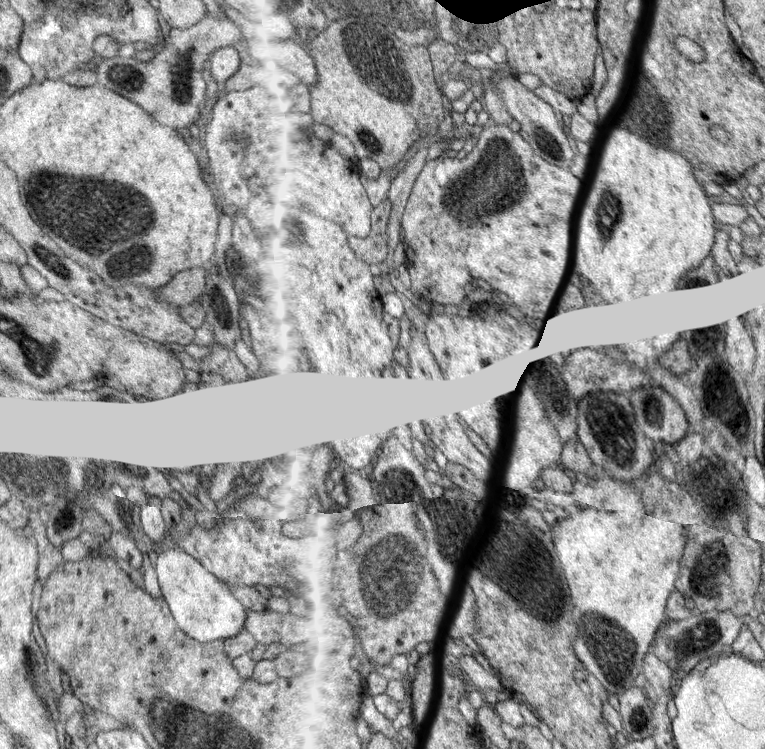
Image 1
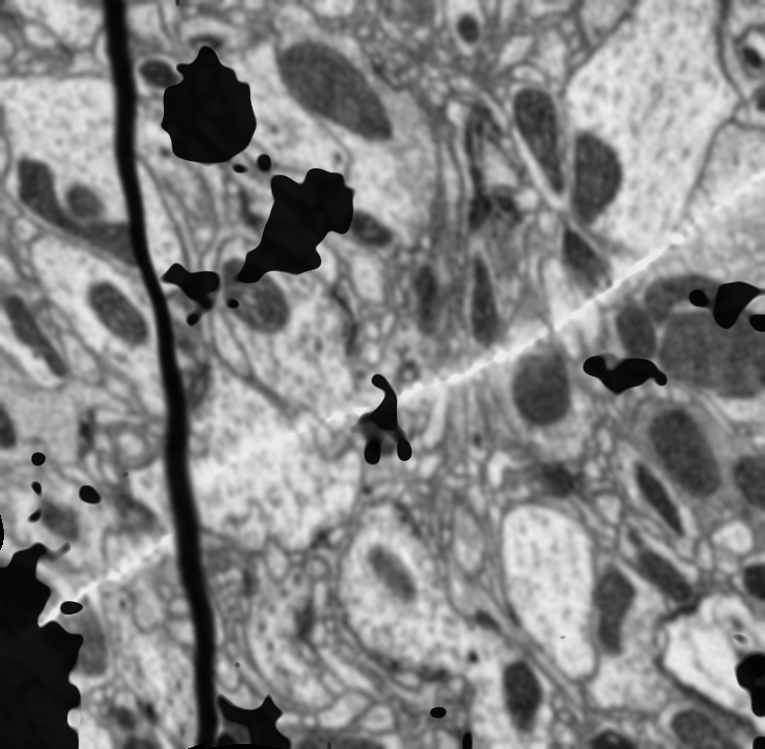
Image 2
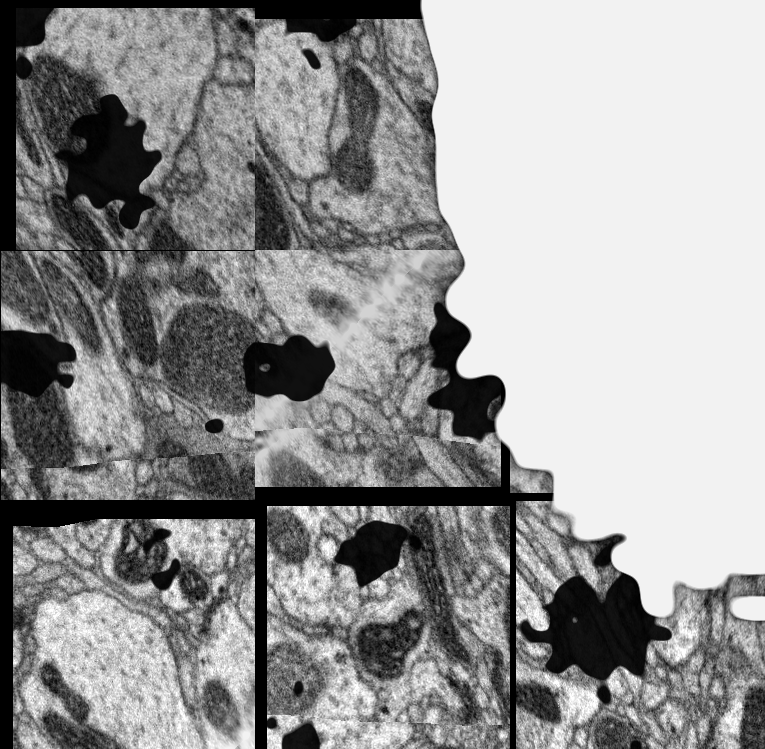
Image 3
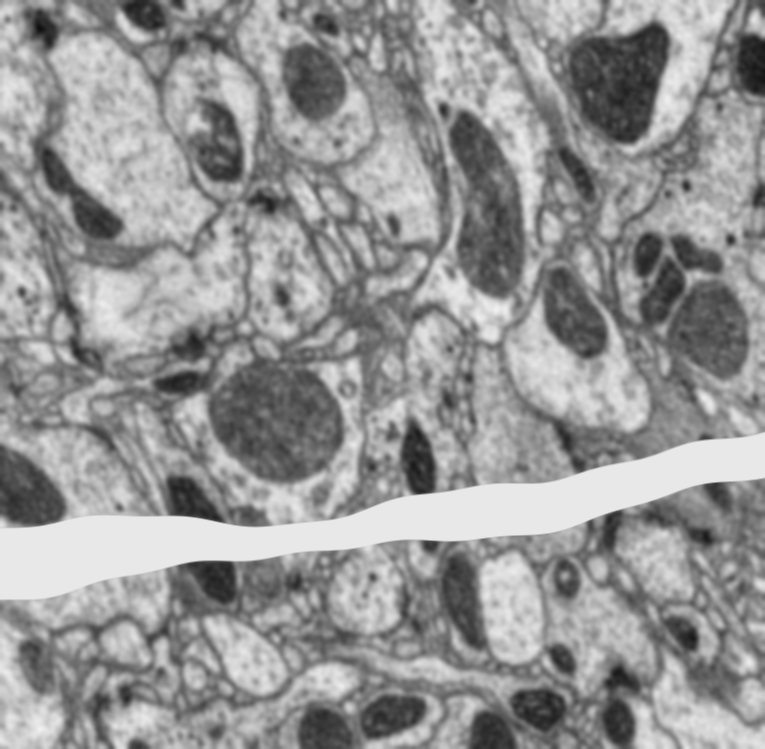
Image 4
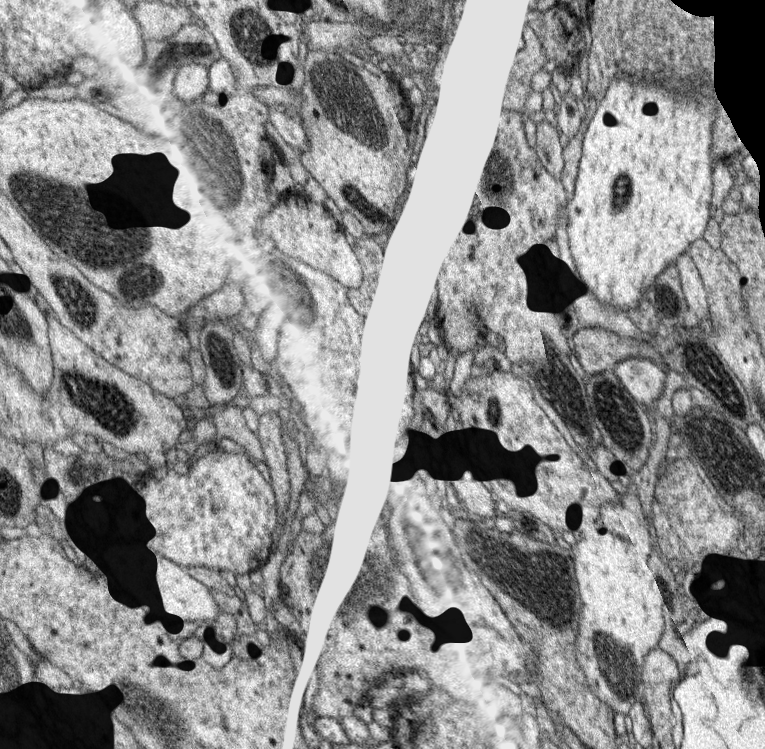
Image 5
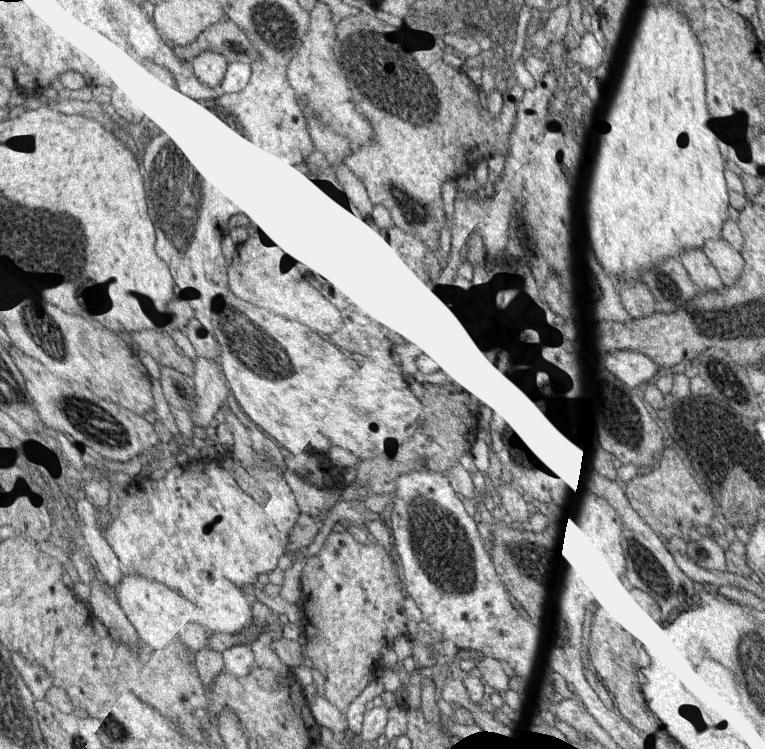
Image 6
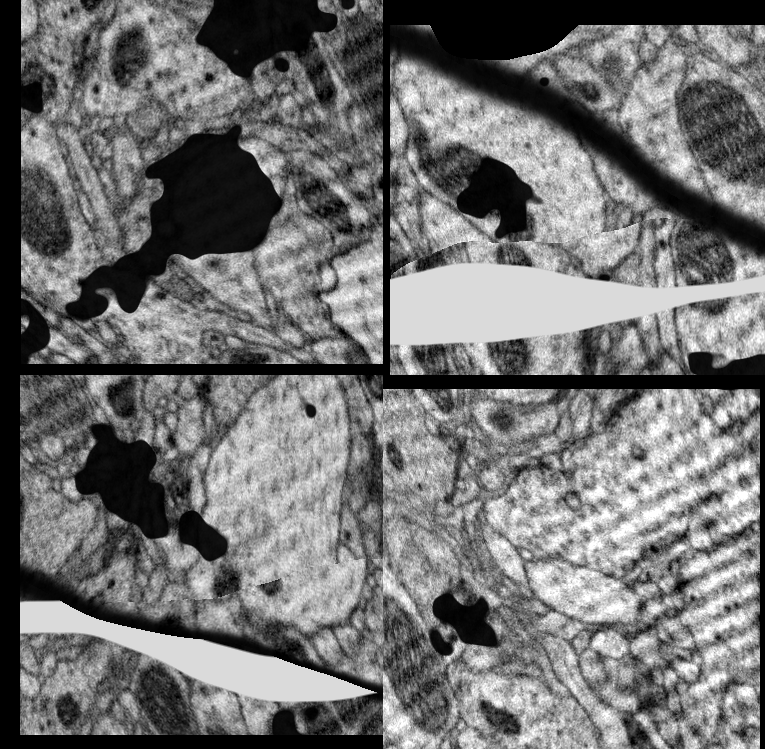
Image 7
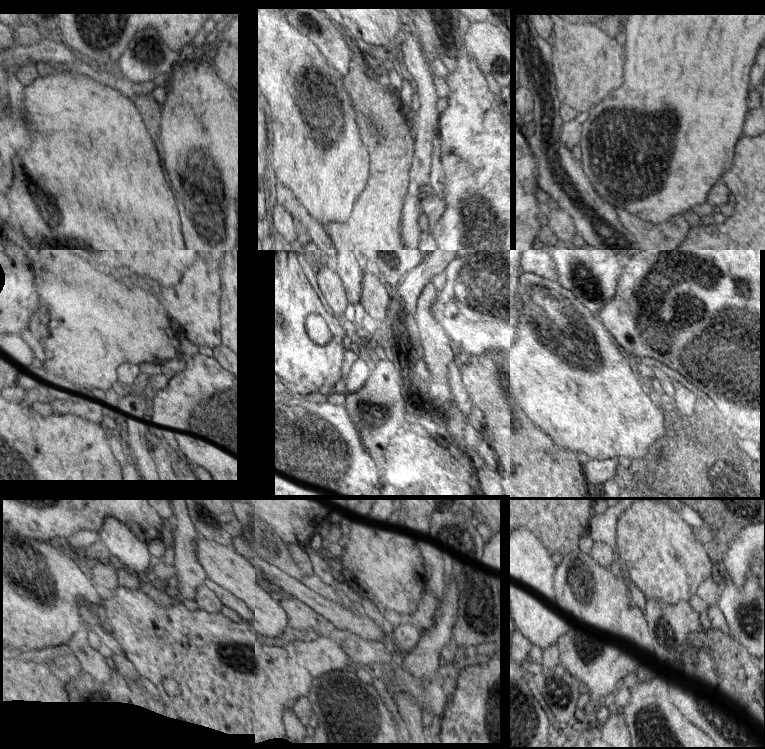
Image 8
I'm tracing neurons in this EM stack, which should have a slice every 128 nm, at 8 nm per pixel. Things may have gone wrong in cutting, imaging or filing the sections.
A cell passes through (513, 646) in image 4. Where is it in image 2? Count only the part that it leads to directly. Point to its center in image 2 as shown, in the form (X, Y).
(548, 556)

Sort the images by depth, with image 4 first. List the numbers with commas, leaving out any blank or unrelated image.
4, 8, 3, 2, 7, 6, 5, 1

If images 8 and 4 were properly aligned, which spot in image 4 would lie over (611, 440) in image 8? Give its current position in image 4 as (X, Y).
(607, 412)

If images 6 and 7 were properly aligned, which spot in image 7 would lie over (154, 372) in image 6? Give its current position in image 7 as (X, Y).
(603, 349)

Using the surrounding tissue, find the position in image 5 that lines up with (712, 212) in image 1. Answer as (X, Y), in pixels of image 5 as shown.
(708, 212)

